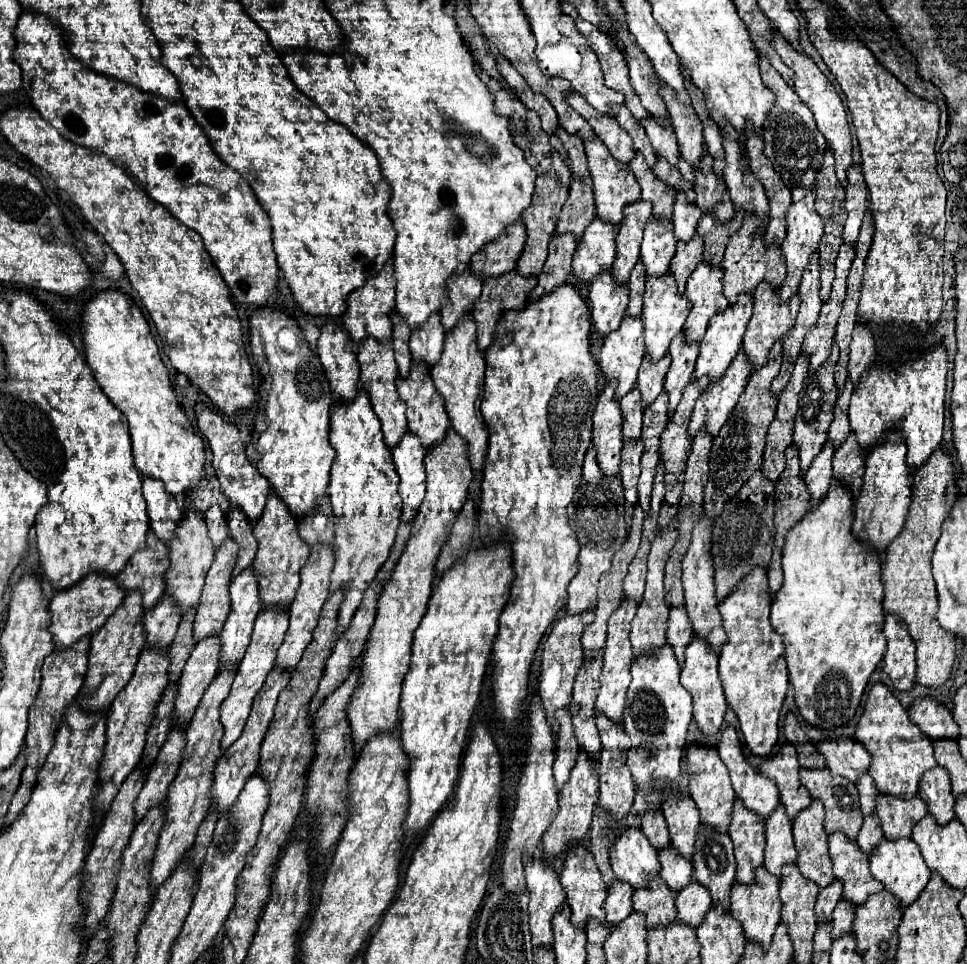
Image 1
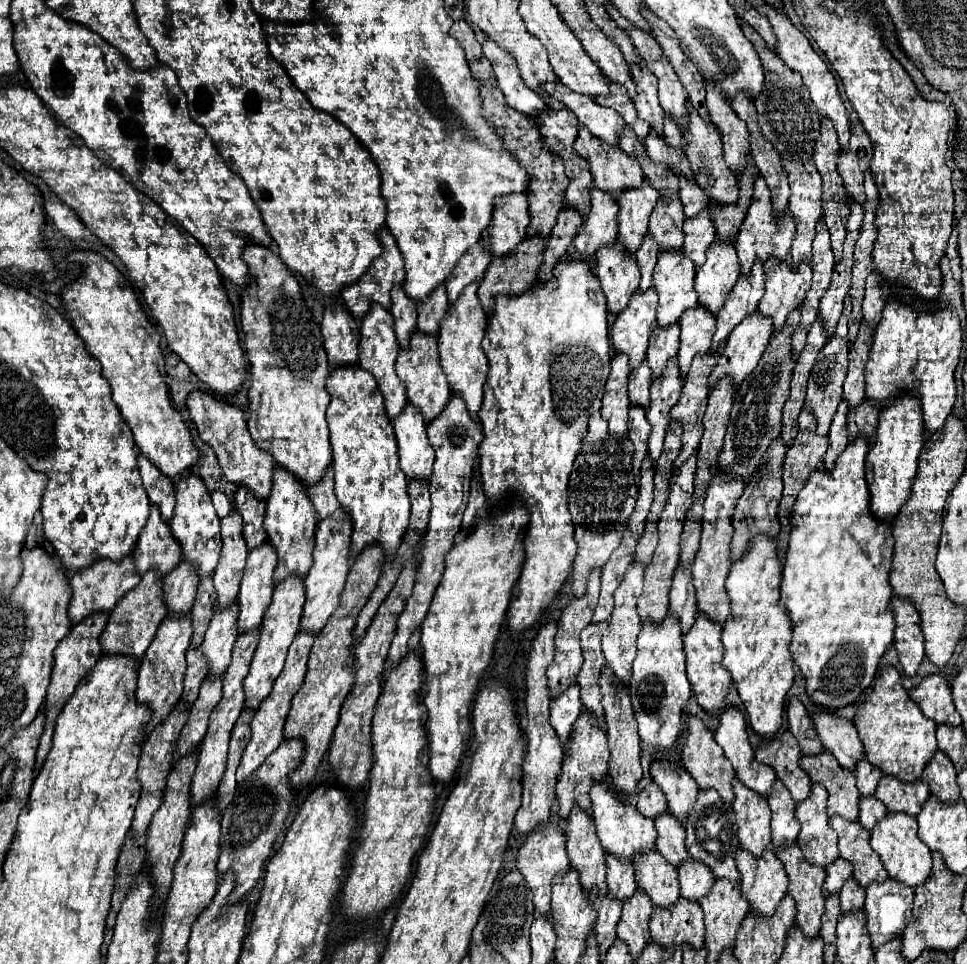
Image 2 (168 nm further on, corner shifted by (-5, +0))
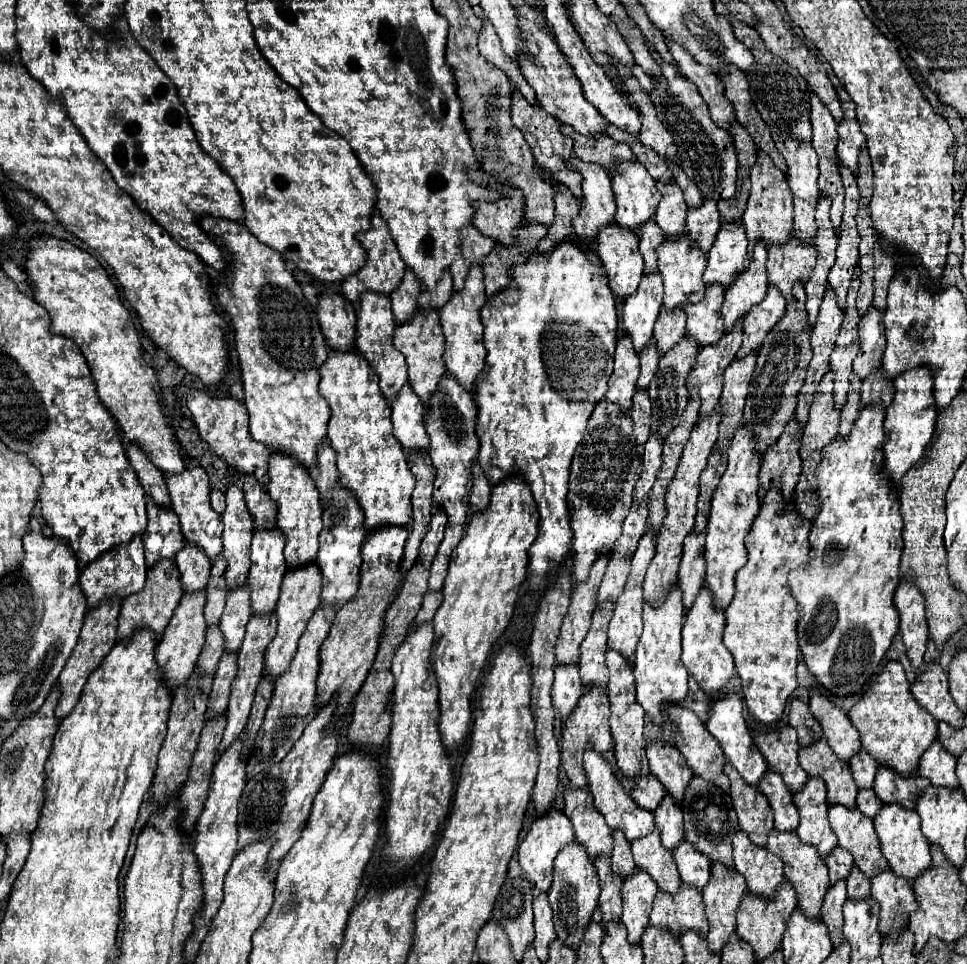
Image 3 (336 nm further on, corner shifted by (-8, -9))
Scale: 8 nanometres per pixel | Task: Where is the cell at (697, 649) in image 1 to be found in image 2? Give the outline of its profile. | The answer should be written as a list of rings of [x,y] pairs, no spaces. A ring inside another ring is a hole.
[[[699,614],[693,628],[683,636],[683,650],[687,656],[687,678],[691,682],[691,688],[695,692],[699,706],[707,714],[719,716],[719,712],[723,712],[727,706],[725,700],[727,700],[727,692],[731,686],[731,674],[721,666],[721,658],[723,658],[721,626],[711,622],[703,614]]]

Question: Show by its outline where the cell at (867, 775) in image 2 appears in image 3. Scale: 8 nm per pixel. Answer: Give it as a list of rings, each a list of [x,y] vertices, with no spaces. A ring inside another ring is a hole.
[[[860,749],[848,763],[850,763],[850,769],[852,769],[856,785],[860,789],[872,787],[874,775],[876,775],[876,769],[878,769],[878,761],[872,755],[868,755],[866,749]]]

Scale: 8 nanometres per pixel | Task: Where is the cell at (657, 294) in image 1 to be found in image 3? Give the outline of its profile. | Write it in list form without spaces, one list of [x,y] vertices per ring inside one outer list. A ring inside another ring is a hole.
[[[688,233],[678,239],[666,237],[658,245],[656,253],[658,253],[658,269],[664,277],[664,307],[674,309],[674,307],[684,307],[686,303],[698,303],[704,297],[706,289],[702,281],[702,273],[706,269],[706,255],[700,253],[700,249],[696,249],[692,237],[688,237]]]

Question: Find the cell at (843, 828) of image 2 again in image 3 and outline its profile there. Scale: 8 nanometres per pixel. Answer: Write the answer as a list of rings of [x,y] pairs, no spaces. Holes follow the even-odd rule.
[[[830,805],[828,817],[830,817],[830,825],[832,825],[834,833],[838,835],[838,845],[852,853],[854,863],[858,865],[858,869],[866,877],[874,877],[876,873],[880,873],[880,869],[888,867],[886,857],[880,853],[880,839],[876,837],[876,831],[874,831],[870,817],[862,815],[858,809],[844,809],[842,805]]]

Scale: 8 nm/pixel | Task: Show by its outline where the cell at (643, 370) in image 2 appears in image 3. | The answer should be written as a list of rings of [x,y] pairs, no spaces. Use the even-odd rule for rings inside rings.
[[[652,339],[652,345],[648,345],[644,349],[644,353],[640,353],[640,361],[642,361],[640,377],[638,377],[638,387],[640,389],[648,387],[650,379],[654,377],[654,373],[658,369],[658,359],[660,359],[660,355],[658,355],[658,349],[656,349],[656,341]]]

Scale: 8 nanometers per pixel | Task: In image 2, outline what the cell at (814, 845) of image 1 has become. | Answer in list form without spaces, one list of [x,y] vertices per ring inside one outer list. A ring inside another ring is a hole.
[[[813,784],[807,800],[797,804],[795,818],[801,822],[801,832],[797,844],[803,856],[821,868],[833,864],[839,858],[837,850],[837,834],[829,826],[829,818],[825,812],[827,790],[821,784]]]

